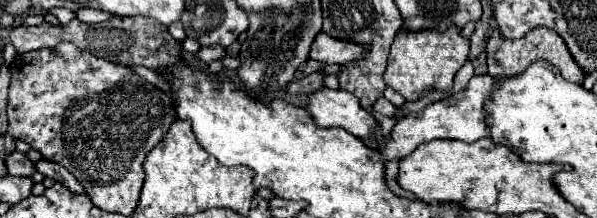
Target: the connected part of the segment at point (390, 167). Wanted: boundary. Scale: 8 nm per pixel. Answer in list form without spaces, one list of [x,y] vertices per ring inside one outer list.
[[[393,159],[385,163],[385,178],[389,189],[396,195],[411,200],[417,199],[411,192],[402,189],[396,181],[400,159]]]

